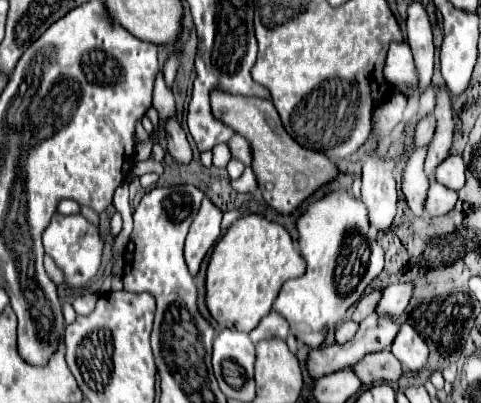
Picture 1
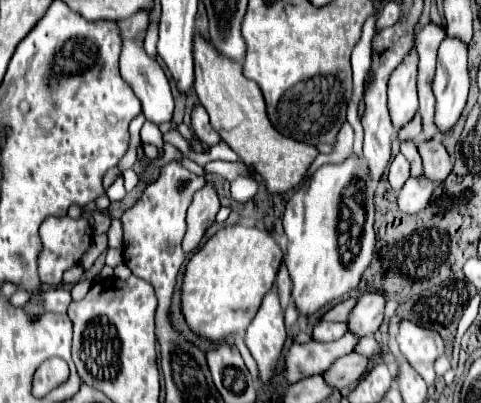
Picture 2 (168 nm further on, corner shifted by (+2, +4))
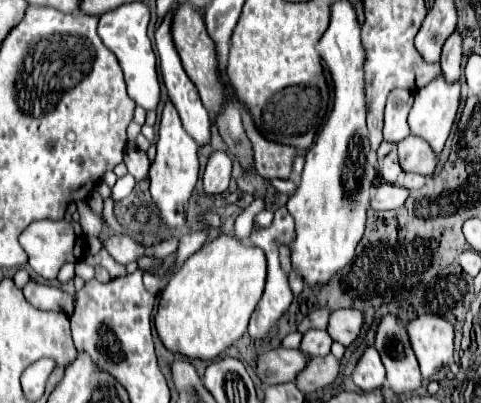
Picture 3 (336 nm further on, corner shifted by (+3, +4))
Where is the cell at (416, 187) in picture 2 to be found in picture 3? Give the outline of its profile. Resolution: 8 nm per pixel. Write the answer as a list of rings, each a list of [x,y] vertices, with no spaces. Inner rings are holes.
[[[381,184],[375,190],[375,196],[371,198],[371,208],[375,210],[395,210],[399,206],[403,206],[403,202],[407,200],[409,190],[403,186],[395,186],[395,184]]]

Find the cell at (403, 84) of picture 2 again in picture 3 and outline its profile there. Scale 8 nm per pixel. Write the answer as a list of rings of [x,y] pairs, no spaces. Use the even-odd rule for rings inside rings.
[[[395,88],[389,94],[387,108],[385,108],[385,128],[383,128],[385,140],[401,142],[403,138],[407,138],[411,134],[409,124],[407,124],[407,114],[411,110],[411,102],[413,102],[413,94],[409,90]]]

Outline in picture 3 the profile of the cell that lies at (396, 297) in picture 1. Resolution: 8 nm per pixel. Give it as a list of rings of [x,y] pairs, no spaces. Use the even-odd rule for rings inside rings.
[[[343,308],[343,310],[335,310],[335,314],[331,314],[327,332],[331,334],[331,338],[335,342],[349,346],[361,336],[363,324],[365,324],[365,314],[361,310]]]

